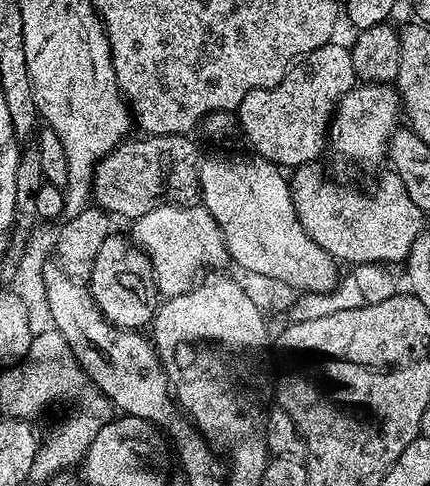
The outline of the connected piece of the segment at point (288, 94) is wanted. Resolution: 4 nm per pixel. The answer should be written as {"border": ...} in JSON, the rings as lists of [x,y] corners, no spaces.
{"border":[[[328,43],[317,47],[312,53],[308,53],[302,61],[296,61],[295,65],[272,89],[258,89],[249,91],[245,99],[239,104],[237,110],[237,125],[247,136],[247,141],[252,150],[266,161],[271,161],[280,167],[298,167],[318,162],[319,156],[329,145],[328,137],[331,128],[331,119],[335,115],[335,108],[349,90],[354,89],[357,78],[353,71],[353,59],[350,48],[346,44],[335,45]]]}

